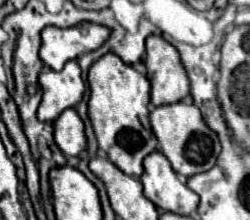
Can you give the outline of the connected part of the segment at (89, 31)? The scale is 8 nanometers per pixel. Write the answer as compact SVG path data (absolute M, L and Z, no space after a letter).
M81 23L77 27L45 27L41 33L41 61L53 71L61 71L71 59L89 53L109 37L109 29L95 23Z

